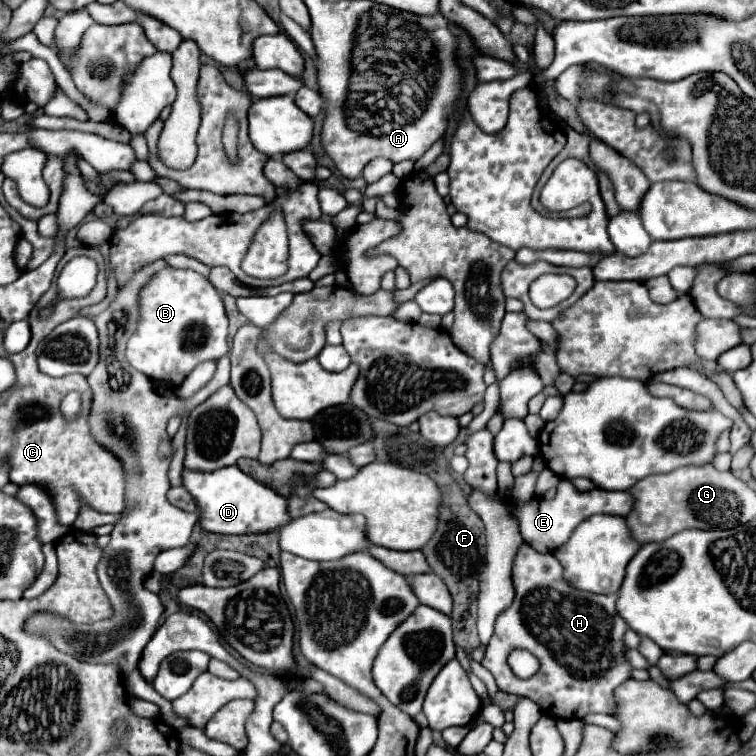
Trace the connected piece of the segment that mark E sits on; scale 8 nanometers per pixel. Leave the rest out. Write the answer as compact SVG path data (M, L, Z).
M561 479L557 493L553 499L543 499L543 497L533 497L529 503L513 503L511 513L519 519L519 529L527 545L531 545L539 553L553 553L557 547L561 547L575 527L589 519L591 515L597 513L609 513L609 515L621 515L627 517L627 513L633 509L633 495L625 491L601 491L601 489L591 489L591 491L579 491L575 489L567 479Z

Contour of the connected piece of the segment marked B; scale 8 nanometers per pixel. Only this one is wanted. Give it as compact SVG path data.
M163 269L141 291L141 321L137 331L127 343L127 361L149 379L179 387L183 379L203 361L217 361L227 355L227 315L223 309L221 293L209 279L189 269Z

